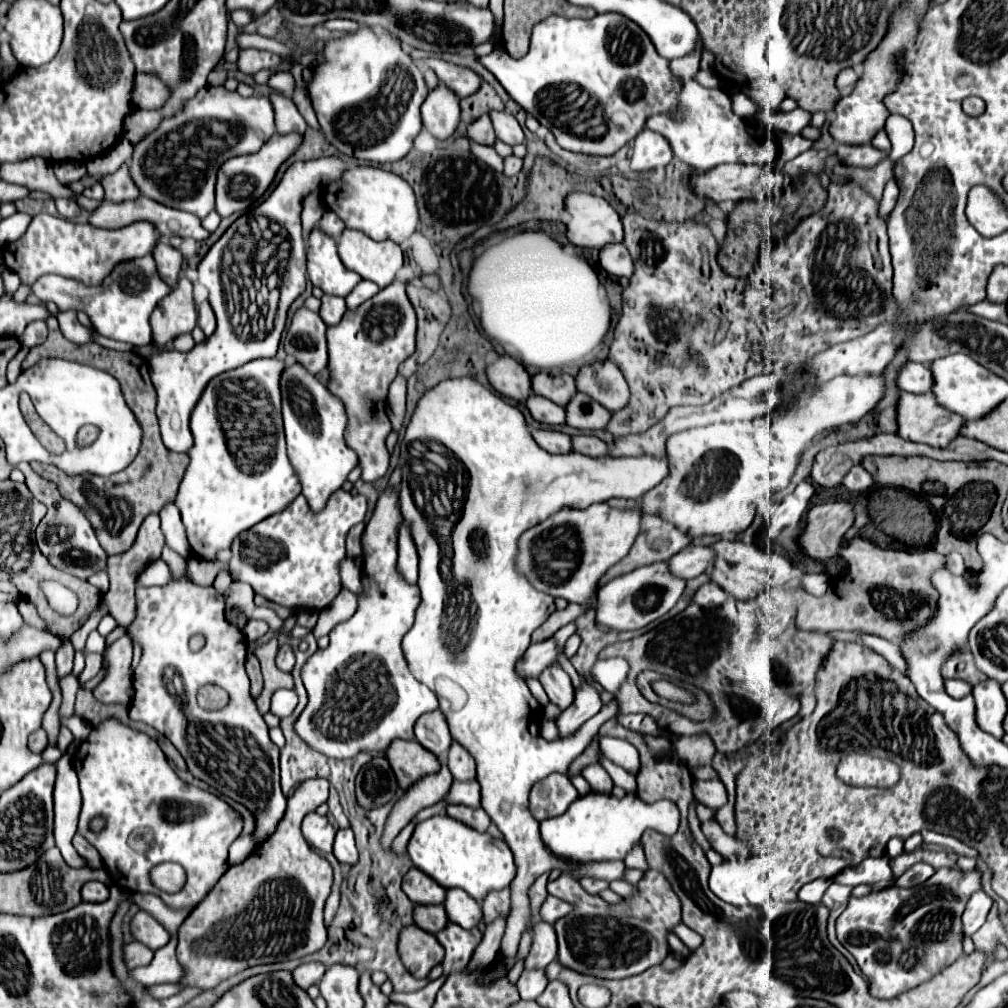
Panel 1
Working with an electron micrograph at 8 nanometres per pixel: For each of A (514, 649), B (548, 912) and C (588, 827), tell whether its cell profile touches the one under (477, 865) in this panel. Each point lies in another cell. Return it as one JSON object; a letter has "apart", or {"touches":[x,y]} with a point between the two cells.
{"A":{"touches":[513,859]},"B":"apart","C":"apart"}

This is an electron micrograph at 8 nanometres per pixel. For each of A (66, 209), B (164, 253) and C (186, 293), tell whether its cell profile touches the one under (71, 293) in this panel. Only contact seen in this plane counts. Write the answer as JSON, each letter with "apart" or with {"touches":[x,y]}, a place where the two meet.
{"A":"apart","B":{"touches":[159,274]},"C":{"touches":[152,313]}}

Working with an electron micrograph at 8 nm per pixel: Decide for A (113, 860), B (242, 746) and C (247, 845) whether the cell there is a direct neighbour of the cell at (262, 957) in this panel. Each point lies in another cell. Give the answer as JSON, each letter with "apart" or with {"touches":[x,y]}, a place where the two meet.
{"A":{"touches":[212,887]},"B":{"touches":[277,824]},"C":{"touches":[244,859]}}

